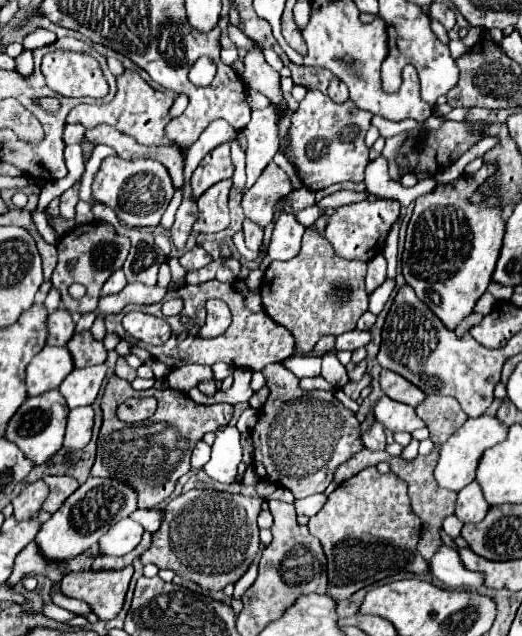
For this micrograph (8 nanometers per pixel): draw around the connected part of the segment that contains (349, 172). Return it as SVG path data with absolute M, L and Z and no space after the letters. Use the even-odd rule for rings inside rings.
M312 90L306 94L306 98L300 102L298 110L292 114L292 126L290 126L288 138L286 138L288 140L286 158L296 168L298 178L302 180L302 184L308 190L316 192L316 190L328 188L330 184L336 184L336 182L348 182L348 180L362 182L364 180L364 168L368 164L368 148L364 144L364 136L366 136L366 130L370 128L370 120L372 120L372 114L360 110L352 100L336 104L322 92Z

